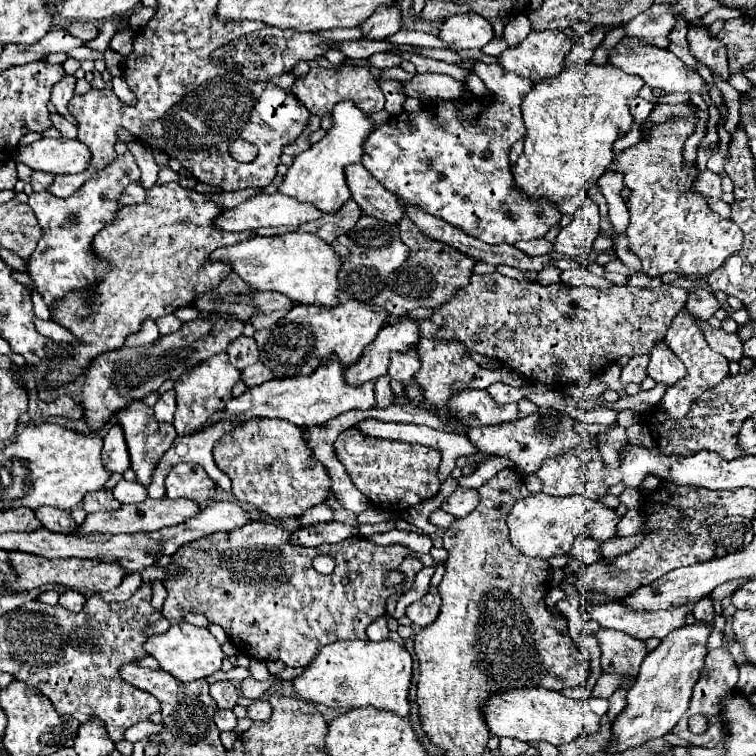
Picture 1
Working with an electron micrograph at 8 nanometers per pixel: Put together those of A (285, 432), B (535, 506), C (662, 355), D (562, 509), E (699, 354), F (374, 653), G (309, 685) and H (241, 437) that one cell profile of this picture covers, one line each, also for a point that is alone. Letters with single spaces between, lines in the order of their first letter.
A H
B D
C
E
F G

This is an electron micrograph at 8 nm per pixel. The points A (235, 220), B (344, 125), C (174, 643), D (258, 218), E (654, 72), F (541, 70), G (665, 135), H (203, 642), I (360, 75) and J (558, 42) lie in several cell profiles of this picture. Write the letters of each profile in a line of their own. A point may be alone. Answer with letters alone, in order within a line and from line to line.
A D
B
C H
E
F J
G
I

